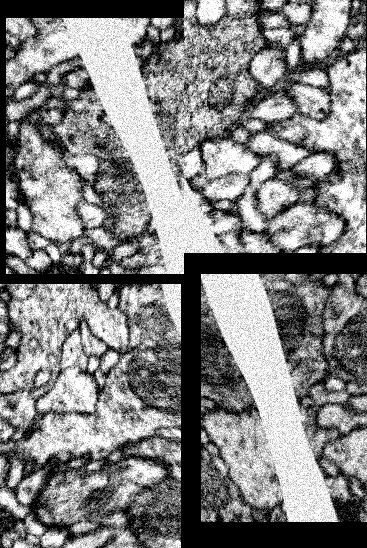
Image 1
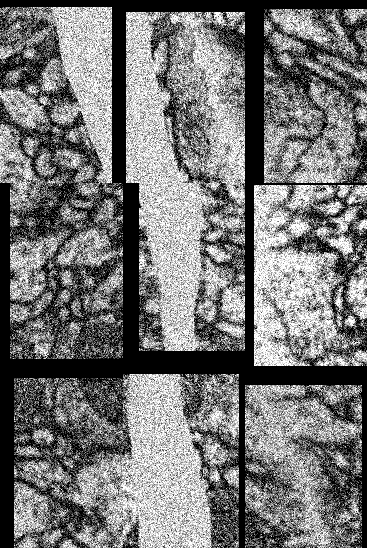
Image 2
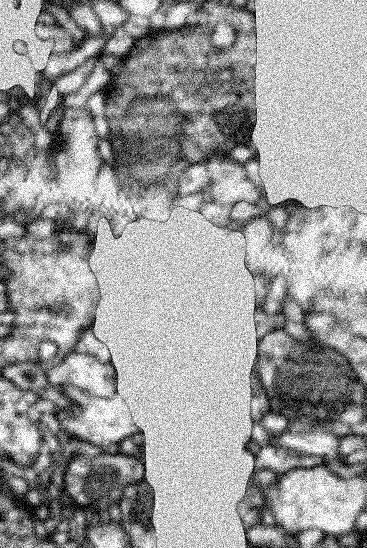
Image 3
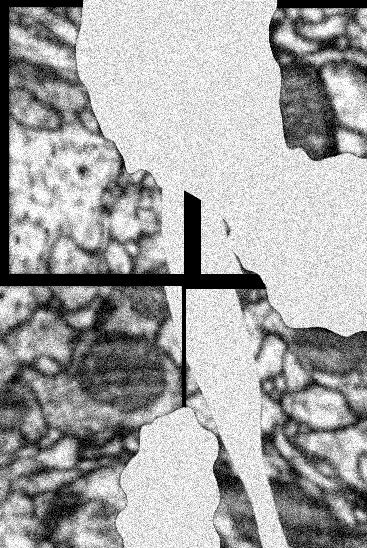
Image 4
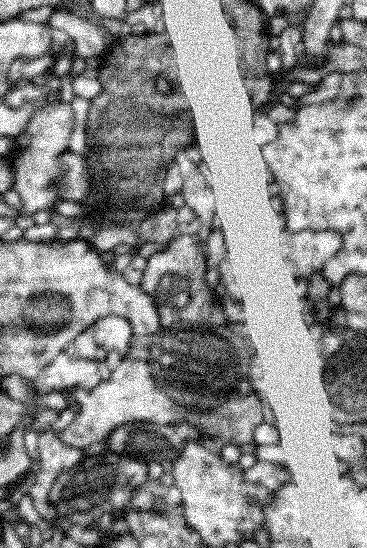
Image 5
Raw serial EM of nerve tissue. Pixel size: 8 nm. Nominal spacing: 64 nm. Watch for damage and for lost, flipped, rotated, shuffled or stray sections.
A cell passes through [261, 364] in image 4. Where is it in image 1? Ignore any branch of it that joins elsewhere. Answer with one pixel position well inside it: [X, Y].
[90, 346]

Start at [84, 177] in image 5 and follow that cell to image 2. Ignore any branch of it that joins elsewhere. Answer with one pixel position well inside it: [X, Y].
[277, 193]

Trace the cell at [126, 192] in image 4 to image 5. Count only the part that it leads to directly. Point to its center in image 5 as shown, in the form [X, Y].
[195, 191]

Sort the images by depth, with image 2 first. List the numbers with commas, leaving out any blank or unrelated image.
2, 1, 3, 5, 4

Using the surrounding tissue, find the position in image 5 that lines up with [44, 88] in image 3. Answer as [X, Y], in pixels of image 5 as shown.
[15, 84]

